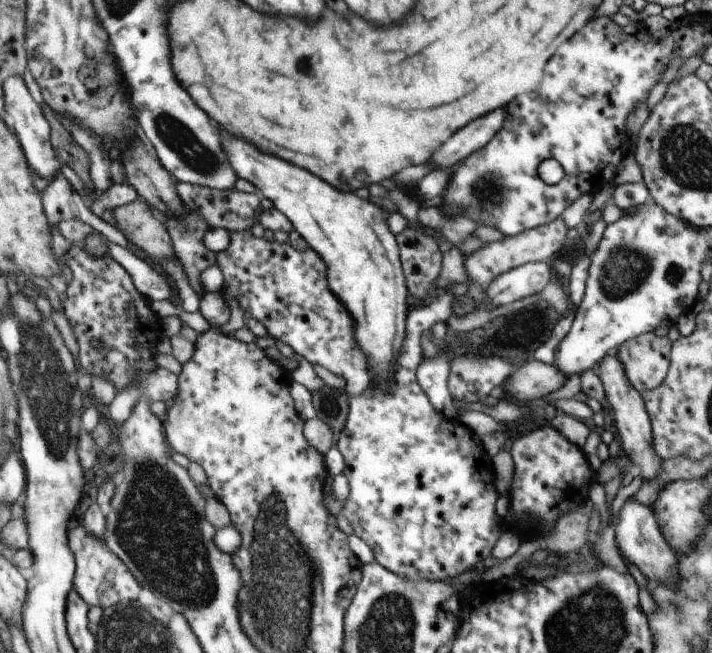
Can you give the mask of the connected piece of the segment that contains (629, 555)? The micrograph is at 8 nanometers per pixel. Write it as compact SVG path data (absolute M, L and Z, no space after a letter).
M629 497L629 500L626 499L623 506L619 508L617 516L617 524L614 525L614 541L619 554L625 557L630 564L633 564L649 583L655 584L659 580L661 582L673 580L673 574L677 574L675 572L677 570L677 556L663 540L649 505L639 504Z

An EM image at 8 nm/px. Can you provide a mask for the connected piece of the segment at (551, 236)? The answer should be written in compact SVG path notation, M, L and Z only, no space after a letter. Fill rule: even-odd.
M563 218L531 230L525 230L513 236L503 236L501 240L485 243L479 250L469 256L463 256L463 270L467 272L467 284L479 284L482 288L490 284L493 278L508 270L517 268L525 263L546 262L550 263L557 254L561 253L563 242L566 242L567 226Z

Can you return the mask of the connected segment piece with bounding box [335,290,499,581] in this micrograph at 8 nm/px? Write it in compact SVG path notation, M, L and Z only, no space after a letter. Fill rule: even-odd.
M445 290L431 304L419 304L411 309L407 317L407 338L391 374L391 384L387 386L389 392L383 392L377 382L370 382L370 388L365 394L359 394L359 398L347 396L347 420L335 441L345 462L342 473L347 476L349 486L340 514L349 522L353 534L371 549L374 561L399 578L453 579L485 560L499 540L496 512L493 512L493 504L497 504L499 494L489 482L491 460L458 419L443 418L435 412L415 376L416 366L423 358L420 337L433 324L445 324L452 313L452 301L453 294Z

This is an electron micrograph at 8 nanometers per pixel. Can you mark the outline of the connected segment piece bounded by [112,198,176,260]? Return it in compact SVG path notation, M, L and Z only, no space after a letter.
M130 200L112 213L116 220L115 226L130 242L151 254L153 258L176 258L174 248L171 248L173 240L167 238L163 224L155 218L155 211L145 200Z

